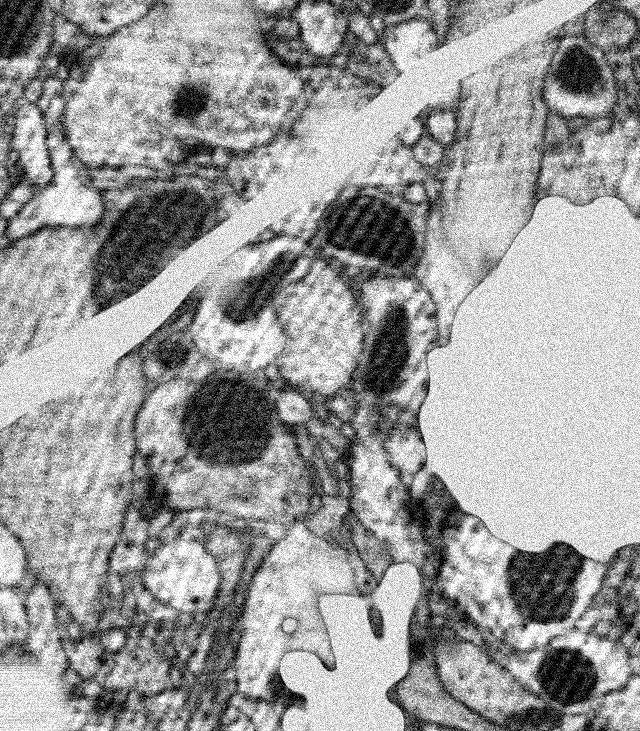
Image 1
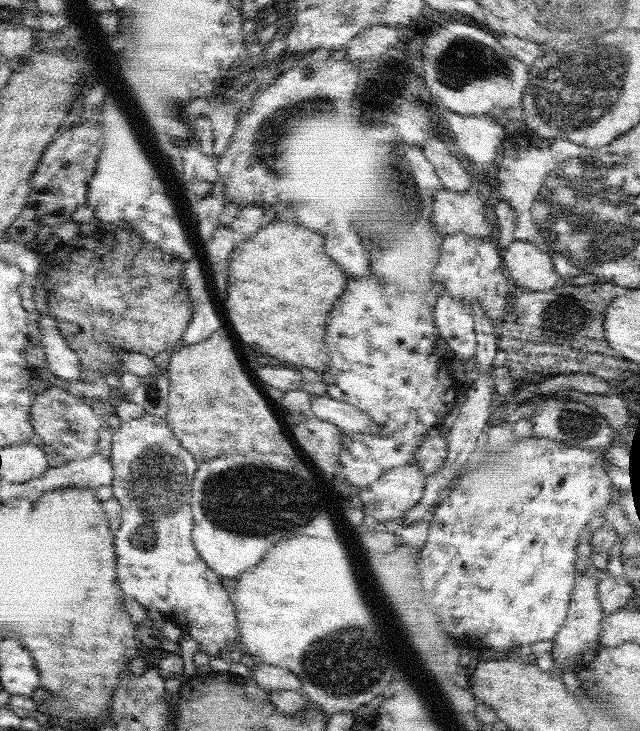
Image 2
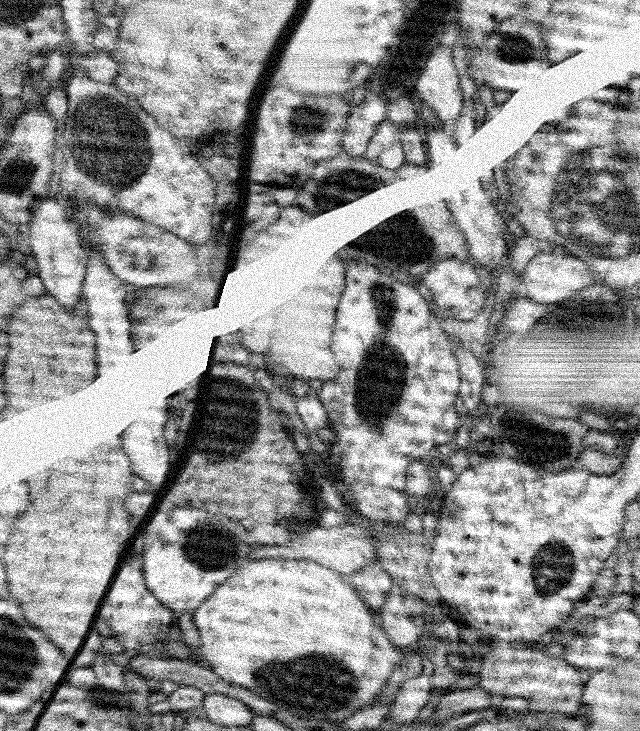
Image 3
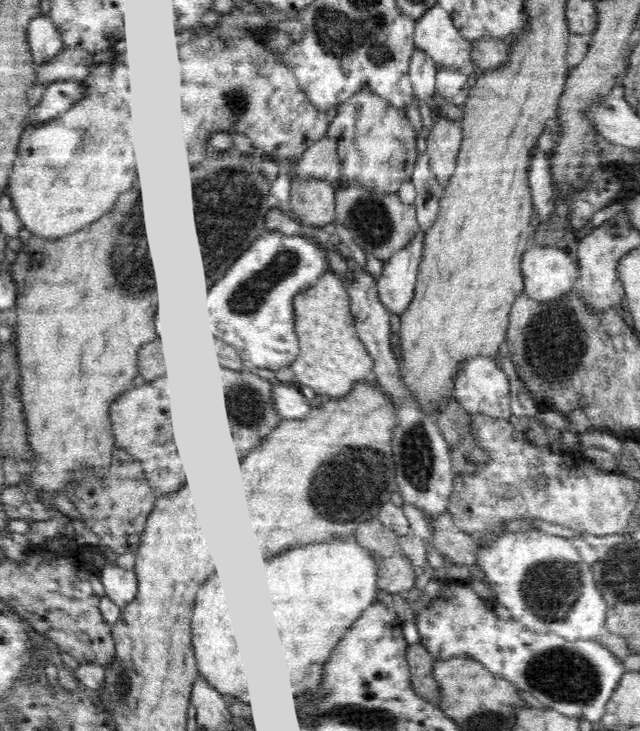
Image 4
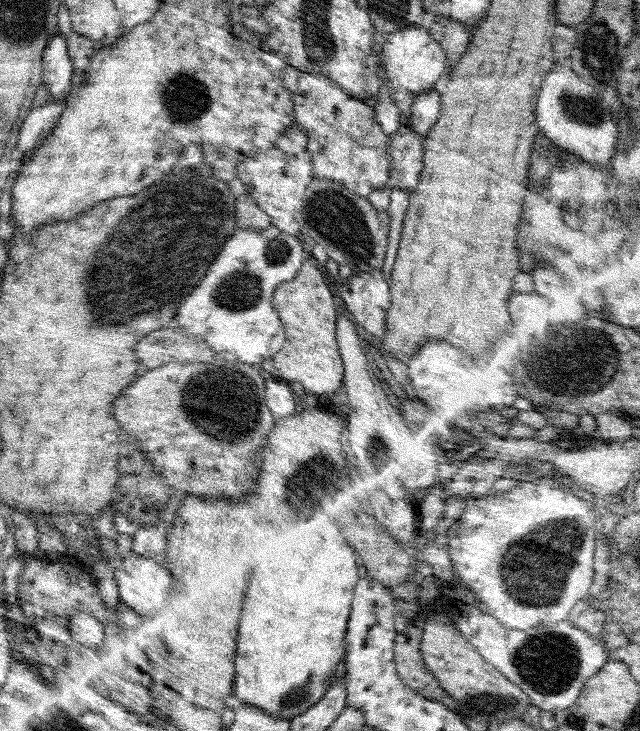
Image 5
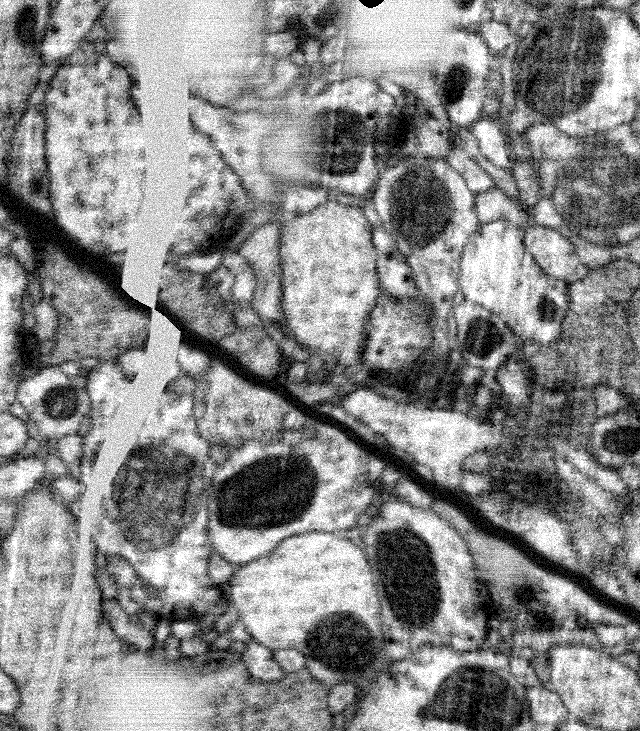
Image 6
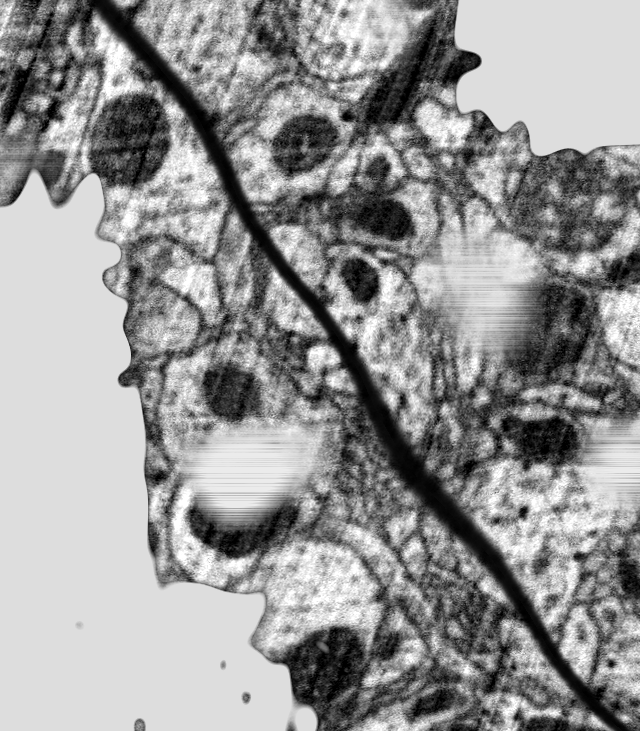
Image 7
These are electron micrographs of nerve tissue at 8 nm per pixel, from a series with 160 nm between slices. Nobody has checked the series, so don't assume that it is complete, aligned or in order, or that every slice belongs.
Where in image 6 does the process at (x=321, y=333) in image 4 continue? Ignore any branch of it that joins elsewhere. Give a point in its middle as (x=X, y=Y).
(x=330, y=256)

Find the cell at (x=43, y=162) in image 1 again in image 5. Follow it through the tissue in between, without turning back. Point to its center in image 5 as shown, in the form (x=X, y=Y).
(x=39, y=123)

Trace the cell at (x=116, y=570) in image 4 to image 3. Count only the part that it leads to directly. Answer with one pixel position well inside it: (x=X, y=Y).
(x=189, y=552)

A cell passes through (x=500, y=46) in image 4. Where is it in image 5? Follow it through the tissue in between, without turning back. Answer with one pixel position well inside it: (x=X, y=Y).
(x=455, y=38)

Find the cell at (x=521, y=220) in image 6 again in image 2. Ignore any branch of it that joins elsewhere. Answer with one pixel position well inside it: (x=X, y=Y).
(x=456, y=212)

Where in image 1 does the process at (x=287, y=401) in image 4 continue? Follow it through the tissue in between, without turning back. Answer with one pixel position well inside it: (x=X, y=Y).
(x=293, y=409)

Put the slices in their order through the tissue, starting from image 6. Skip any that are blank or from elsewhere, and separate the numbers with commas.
6, 2, 7, 3, 1, 5, 4

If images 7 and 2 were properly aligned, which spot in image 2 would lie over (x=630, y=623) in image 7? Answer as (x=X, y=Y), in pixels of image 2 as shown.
(x=622, y=628)

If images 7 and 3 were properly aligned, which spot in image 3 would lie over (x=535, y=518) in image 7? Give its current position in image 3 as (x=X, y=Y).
(x=545, y=518)

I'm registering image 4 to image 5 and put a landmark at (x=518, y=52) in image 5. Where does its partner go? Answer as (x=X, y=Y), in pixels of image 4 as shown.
(x=535, y=52)

